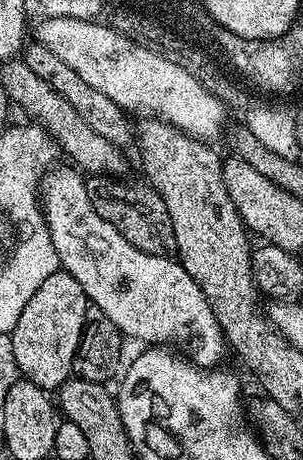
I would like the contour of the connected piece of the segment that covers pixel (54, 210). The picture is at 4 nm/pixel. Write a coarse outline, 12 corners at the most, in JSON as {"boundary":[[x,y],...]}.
{"boundary":[[70,165],[41,179],[62,269],[128,339],[229,347],[197,280],[97,216]]}

